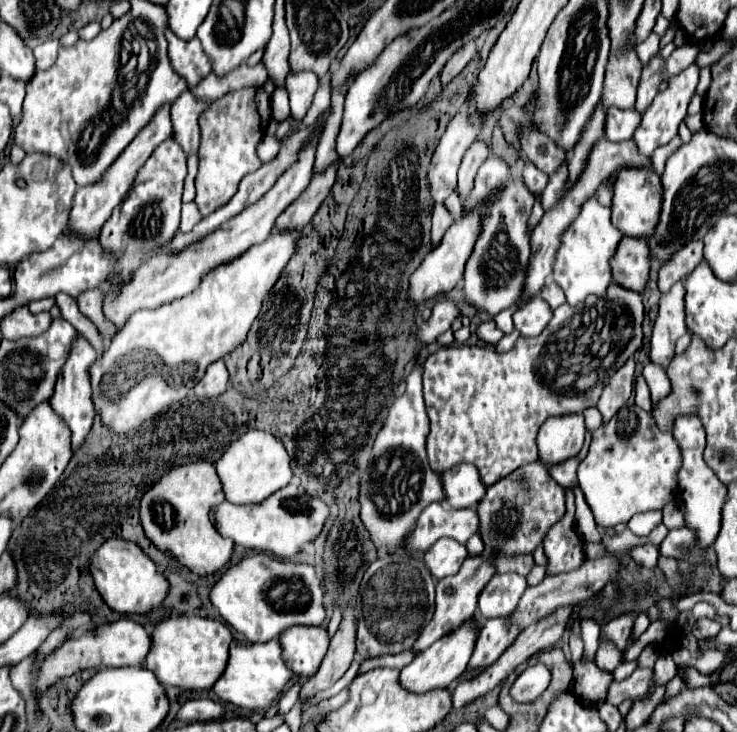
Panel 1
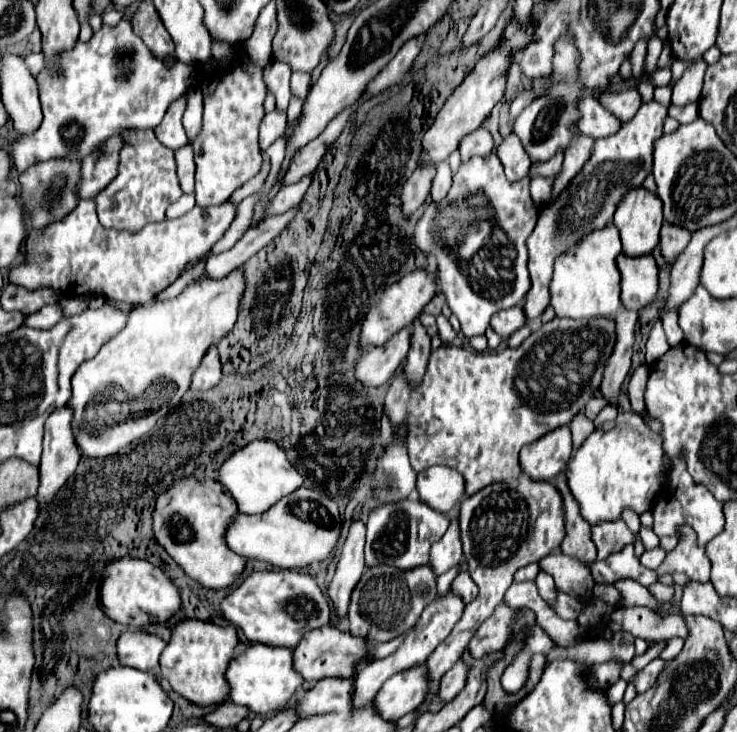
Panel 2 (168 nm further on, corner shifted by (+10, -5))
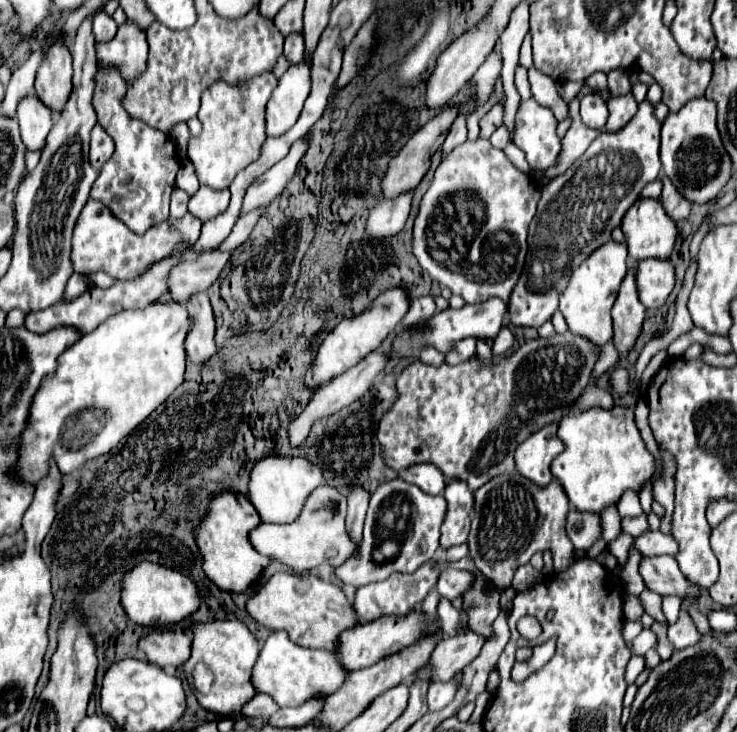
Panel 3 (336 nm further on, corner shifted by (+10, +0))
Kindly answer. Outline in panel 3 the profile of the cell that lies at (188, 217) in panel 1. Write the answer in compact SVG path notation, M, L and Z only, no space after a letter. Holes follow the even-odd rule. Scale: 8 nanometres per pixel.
M174 189L172 191L172 205L170 205L170 217L172 219L182 219L186 213L188 213L188 201L190 201L190 195L182 189Z

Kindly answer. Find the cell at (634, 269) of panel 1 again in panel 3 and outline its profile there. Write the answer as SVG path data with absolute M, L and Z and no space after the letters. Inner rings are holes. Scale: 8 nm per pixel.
M660 259L638 261L636 283L640 287L640 303L646 309L660 309L674 289L674 267L670 261Z

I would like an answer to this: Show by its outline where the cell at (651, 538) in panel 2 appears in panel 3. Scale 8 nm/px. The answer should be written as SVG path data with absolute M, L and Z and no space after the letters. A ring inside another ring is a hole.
M638 515L638 517L624 517L622 519L622 529L626 533L630 533L632 537L644 533L648 529L648 521L646 521L646 515Z

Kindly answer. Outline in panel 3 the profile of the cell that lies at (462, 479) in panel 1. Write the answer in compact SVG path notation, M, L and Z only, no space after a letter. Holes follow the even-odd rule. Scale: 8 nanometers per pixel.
M416 463L416 465L410 465L406 471L404 471L404 481L412 483L412 485L418 485L424 493L430 493L430 495L438 495L444 491L444 483L446 483L446 477L442 475L442 471L432 465L432 463Z

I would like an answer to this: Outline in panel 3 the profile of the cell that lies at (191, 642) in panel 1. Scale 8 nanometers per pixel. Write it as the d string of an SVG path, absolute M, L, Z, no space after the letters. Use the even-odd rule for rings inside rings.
M212 621L194 625L192 657L184 665L186 672L194 677L194 689L198 703L222 715L240 713L242 707L258 693L252 685L252 667L258 659L260 645L248 627L240 621Z

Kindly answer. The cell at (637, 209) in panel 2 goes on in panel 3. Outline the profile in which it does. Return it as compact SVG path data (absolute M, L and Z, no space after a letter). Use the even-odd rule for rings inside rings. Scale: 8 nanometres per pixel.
M638 199L636 207L632 207L632 211L628 211L628 215L624 215L622 231L626 235L628 255L632 257L632 261L650 259L650 257L670 259L676 239L678 239L676 223L666 215L666 211L658 199Z

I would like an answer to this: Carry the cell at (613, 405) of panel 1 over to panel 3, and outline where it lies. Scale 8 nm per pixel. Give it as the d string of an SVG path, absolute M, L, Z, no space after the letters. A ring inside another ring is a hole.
M636 263L628 269L622 285L618 299L612 309L612 319L614 319L614 341L620 351L620 355L626 355L636 337L640 335L640 327L644 321L644 305L638 299L638 289L636 289Z

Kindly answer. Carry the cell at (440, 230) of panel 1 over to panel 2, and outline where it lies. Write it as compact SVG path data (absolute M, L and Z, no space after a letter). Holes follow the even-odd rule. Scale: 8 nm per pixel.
M446 160L440 162L440 164L436 164L436 170L438 172L436 172L436 178L434 178L434 186L432 186L430 200L434 204L440 204L446 198L450 186L452 186L452 176L450 176L450 166L448 166Z

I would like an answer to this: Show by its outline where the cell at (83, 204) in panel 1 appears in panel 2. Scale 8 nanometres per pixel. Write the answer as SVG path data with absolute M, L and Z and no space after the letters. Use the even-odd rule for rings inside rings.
M114 136L104 144L104 152L100 156L92 156L92 160L84 160L80 174L82 180L76 186L78 200L94 200L118 174L118 162L120 162L120 150L124 148L124 138Z

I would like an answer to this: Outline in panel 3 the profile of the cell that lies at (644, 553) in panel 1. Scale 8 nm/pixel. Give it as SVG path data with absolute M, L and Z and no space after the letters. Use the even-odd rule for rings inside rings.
M570 509L566 517L566 535L572 541L574 549L588 551L596 539L600 539L600 517L592 513L582 513L576 509Z

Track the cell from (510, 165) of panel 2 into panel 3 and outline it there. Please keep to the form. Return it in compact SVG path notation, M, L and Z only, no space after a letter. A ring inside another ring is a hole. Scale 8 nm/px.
M502 125L502 127L498 127L498 129L492 133L490 143L492 143L496 149L502 149L502 147L506 147L506 145L508 145L508 131L506 131L506 127L504 127L504 125Z

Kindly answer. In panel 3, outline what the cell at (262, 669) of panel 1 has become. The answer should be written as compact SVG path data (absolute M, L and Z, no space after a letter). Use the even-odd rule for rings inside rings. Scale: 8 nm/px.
M274 631L264 643L252 675L254 675L252 679L254 687L260 693L272 695L280 707L300 707L308 699L336 693L344 685L348 671L344 669L336 653L324 649L300 647L288 639L286 631Z

